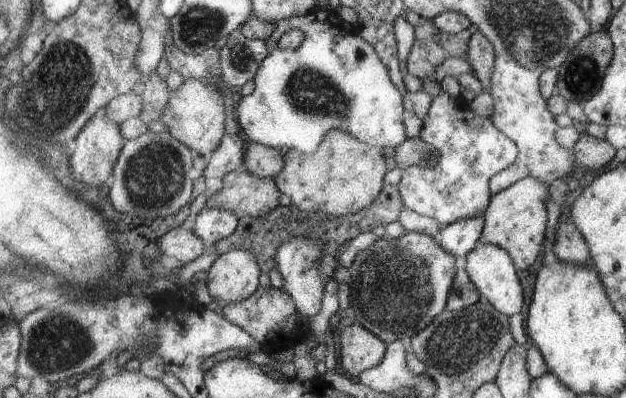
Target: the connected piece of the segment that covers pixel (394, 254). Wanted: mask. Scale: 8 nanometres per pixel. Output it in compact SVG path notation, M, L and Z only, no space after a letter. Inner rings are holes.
M405 231L398 239L377 239L370 247L358 252L348 270L351 277L348 283L350 310L355 321L388 345L405 338L413 339L446 310L459 270L456 259L433 236L427 234Z

